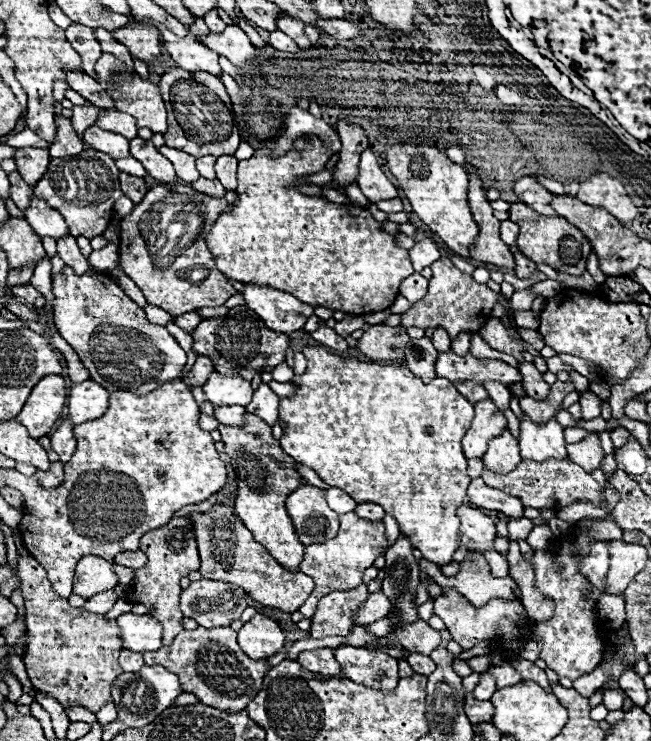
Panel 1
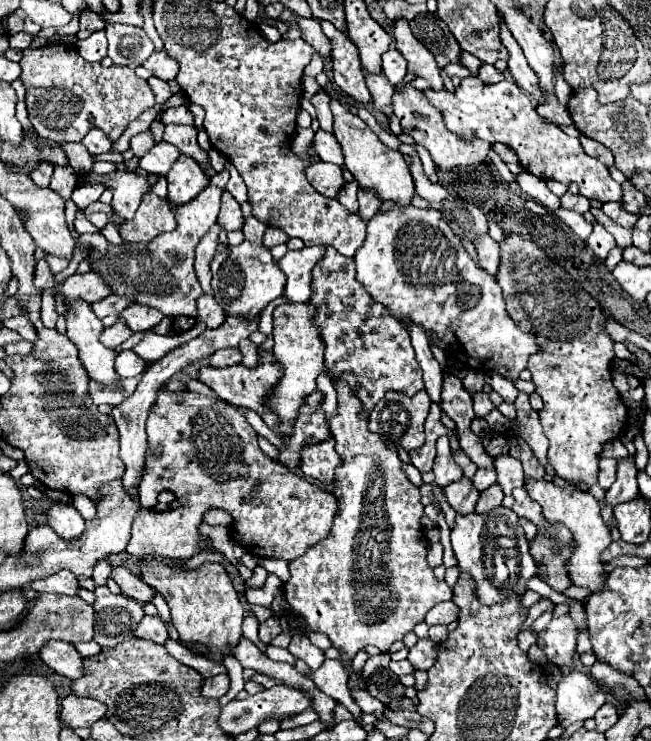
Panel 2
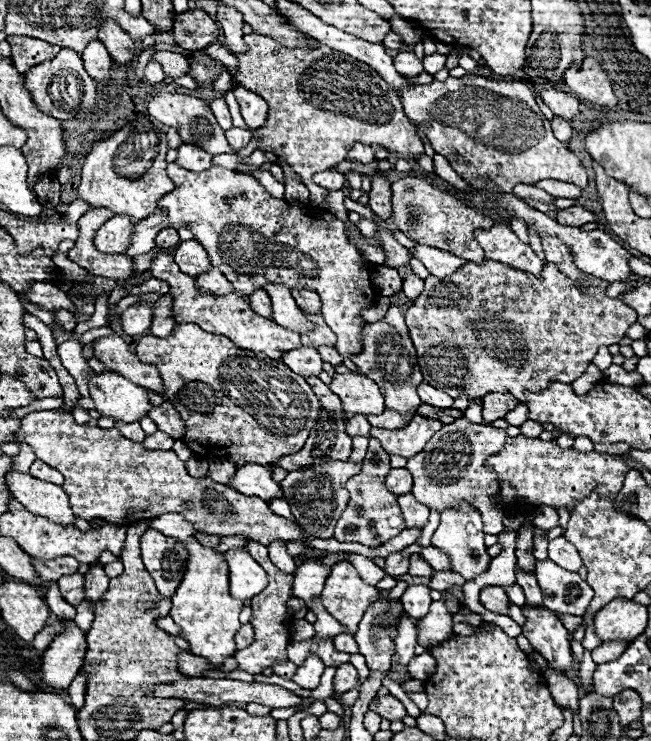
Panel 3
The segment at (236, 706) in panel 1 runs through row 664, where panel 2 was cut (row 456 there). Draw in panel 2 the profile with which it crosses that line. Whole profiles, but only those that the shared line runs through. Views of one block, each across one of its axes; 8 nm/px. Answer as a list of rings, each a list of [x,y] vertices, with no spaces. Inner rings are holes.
[[[160,392],[156,404],[150,410],[146,430],[150,452],[154,452],[160,444],[162,454],[148,454],[148,470],[143,474],[139,485],[139,502],[143,508],[136,514],[136,522],[132,526],[132,538],[126,548],[128,554],[134,554],[138,558],[192,558],[194,554],[202,552],[202,544],[206,538],[200,534],[200,524],[204,522],[204,514],[210,508],[226,510],[232,516],[232,522],[228,524],[230,536],[236,544],[248,548],[246,552],[258,558],[282,558],[292,562],[300,554],[304,554],[304,550],[308,550],[312,542],[320,542],[320,538],[328,536],[328,530],[332,528],[332,518],[336,514],[336,498],[332,498],[330,492],[324,492],[308,480],[302,480],[300,476],[292,474],[288,468],[276,464],[270,456],[266,456],[256,442],[254,428],[246,422],[240,408],[196,392]],[[162,490],[170,490],[176,494],[180,502],[176,510],[156,512],[151,509],[157,504],[158,494]]]

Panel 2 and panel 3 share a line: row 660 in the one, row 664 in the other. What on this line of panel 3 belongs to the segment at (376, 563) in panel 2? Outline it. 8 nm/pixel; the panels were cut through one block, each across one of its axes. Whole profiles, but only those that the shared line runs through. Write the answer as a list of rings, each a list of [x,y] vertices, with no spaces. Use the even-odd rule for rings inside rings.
[[[342,664],[338,666],[336,670],[336,676],[334,676],[334,690],[336,692],[348,692],[348,690],[354,690],[358,686],[358,672],[352,664]]]

